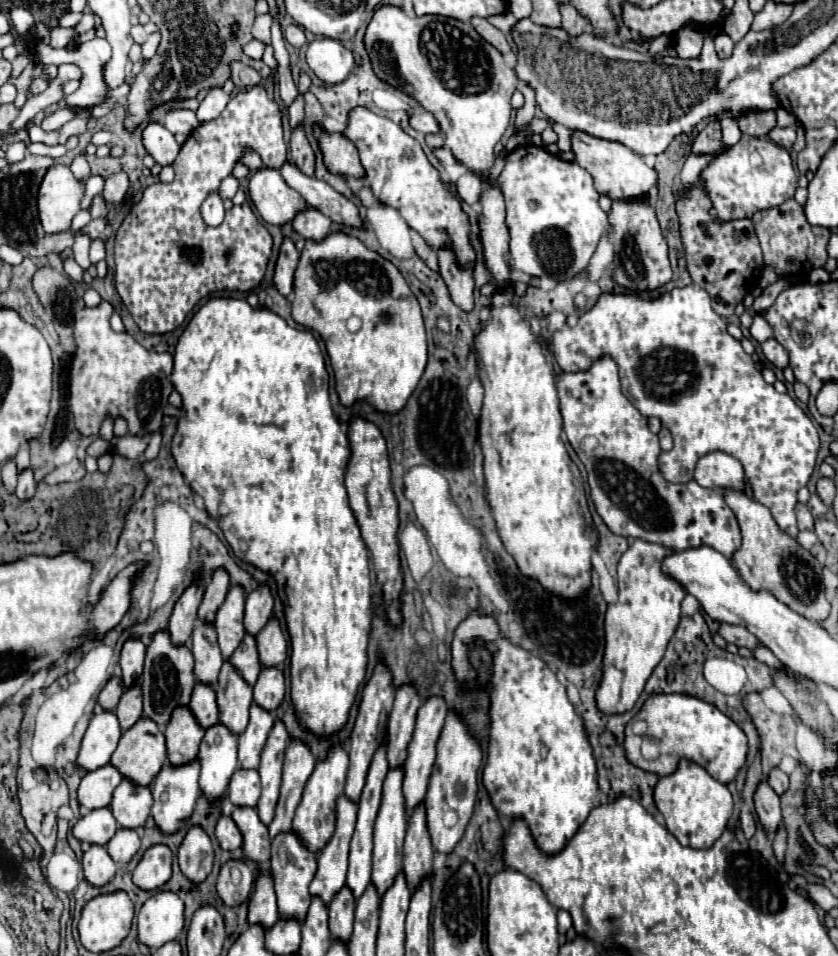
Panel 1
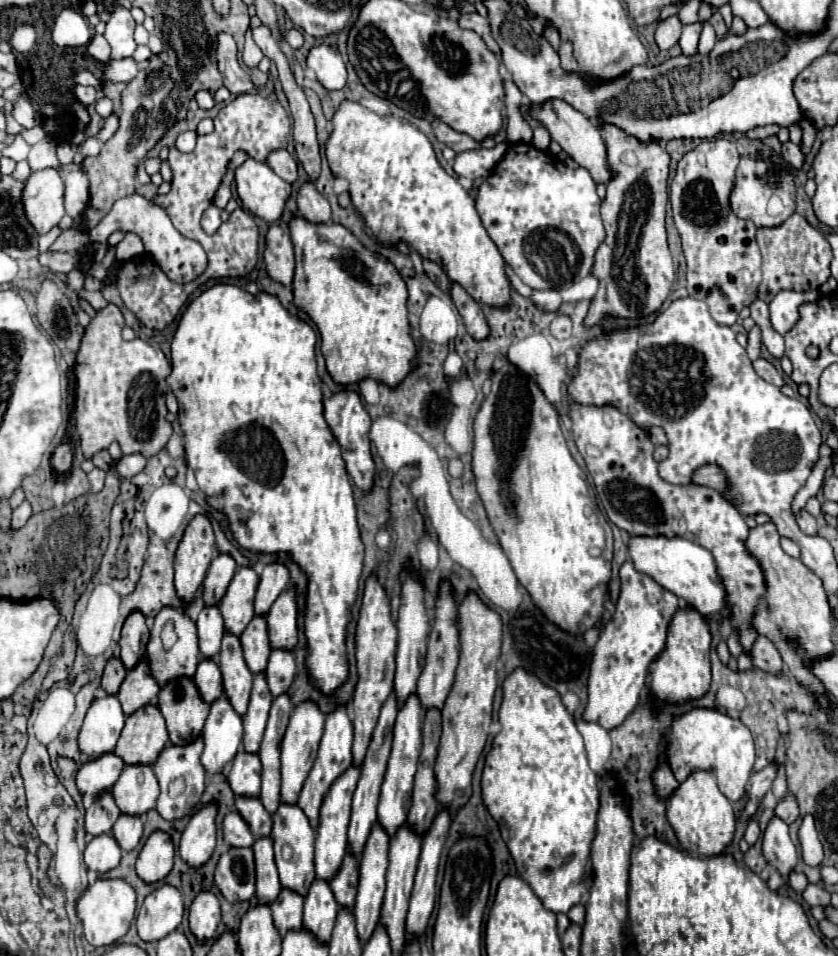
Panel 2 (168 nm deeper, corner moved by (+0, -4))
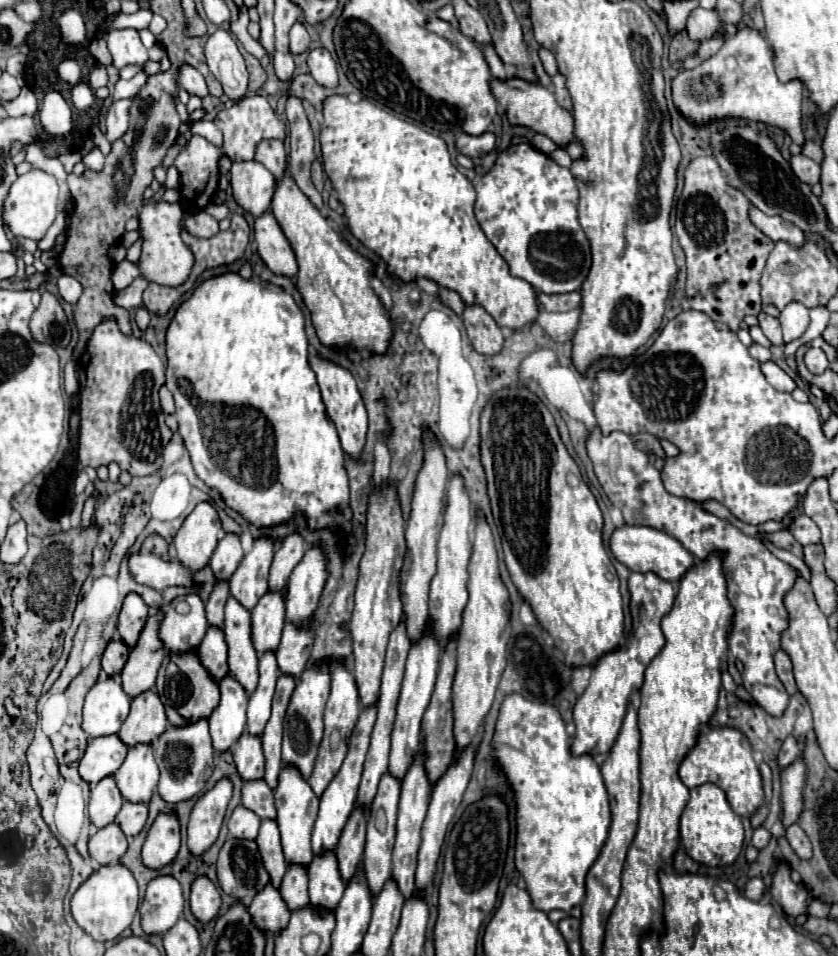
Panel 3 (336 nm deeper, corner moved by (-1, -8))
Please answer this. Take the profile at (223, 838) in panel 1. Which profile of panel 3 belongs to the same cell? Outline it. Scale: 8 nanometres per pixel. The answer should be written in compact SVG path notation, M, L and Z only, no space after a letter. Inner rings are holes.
M237 806L229 818L229 834L233 838L239 838L239 840L255 840L257 838L257 832L259 832L259 824L261 820L251 812L247 810L245 806Z

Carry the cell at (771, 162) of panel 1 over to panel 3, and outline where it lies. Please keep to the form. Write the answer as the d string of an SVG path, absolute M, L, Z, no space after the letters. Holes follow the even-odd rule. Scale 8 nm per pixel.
M753 204L749 208L749 220L773 242L783 240L793 246L801 246L805 242L805 234L795 224L789 224L789 220L781 220L781 216L765 216L765 212L761 212Z

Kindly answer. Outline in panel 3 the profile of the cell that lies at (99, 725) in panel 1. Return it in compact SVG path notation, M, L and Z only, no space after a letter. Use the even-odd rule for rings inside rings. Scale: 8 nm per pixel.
M119 676L101 678L85 698L83 732L91 738L117 734L129 714L129 702Z

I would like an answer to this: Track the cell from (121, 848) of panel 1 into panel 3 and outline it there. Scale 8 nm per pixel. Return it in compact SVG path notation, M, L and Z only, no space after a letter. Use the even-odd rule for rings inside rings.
M123 802L121 812L117 814L115 822L119 824L119 828L125 832L127 838L137 836L145 822L147 822L147 804L133 804L133 802Z

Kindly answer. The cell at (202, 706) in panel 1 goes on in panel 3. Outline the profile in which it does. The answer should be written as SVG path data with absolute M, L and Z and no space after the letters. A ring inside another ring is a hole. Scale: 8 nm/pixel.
M209 628L201 646L199 646L199 660L203 668L213 676L213 680L221 682L229 668L227 668L227 644L221 628Z

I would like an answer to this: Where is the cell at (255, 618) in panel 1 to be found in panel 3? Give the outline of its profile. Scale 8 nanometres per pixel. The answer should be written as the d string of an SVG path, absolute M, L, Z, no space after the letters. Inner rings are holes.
M291 534L275 550L275 558L269 570L269 592L285 592L293 568L303 560L307 550L305 540L299 534Z

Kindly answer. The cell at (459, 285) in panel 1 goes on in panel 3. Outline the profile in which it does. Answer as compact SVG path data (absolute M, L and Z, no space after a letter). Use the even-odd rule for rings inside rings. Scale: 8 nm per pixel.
M471 304L465 306L463 312L463 322L465 322L465 330L467 336L473 344L473 348L479 354L497 354L503 346L503 334L501 328L497 326L497 322L485 312L485 308L481 308L479 304Z

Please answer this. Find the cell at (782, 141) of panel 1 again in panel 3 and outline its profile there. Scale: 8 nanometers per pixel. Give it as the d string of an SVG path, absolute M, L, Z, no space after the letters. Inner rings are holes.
M797 154L797 156L791 156L789 164L791 164L795 176L797 176L801 182L805 182L805 184L809 184L809 186L813 186L813 184L819 182L821 168L819 168L819 164L813 162L811 158L807 158L807 156L803 156L803 154Z

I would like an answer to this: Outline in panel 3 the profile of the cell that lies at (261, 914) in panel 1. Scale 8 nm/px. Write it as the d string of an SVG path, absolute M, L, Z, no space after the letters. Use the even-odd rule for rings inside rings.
M261 820L261 828L259 828L259 836L257 836L257 846L261 852L261 860L265 864L265 870L269 872L271 884L273 888L281 888L281 880L283 874L287 870L285 858L283 858L283 850L281 850L281 842L279 842L279 830L277 830L277 822L275 820Z

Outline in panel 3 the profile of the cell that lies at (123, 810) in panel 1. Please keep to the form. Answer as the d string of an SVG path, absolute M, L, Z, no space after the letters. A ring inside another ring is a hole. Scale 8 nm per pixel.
M137 744L129 748L129 754L121 768L113 776L121 796L129 802L149 802L159 784L159 768L153 760L153 748Z

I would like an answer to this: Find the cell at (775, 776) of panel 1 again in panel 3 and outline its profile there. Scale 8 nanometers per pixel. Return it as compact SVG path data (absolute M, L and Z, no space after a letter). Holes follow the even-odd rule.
M791 824L787 830L785 830L785 838L789 840L791 848L797 852L799 858L803 860L809 860L811 858L811 844L809 844L809 838L805 836L803 828L799 824Z

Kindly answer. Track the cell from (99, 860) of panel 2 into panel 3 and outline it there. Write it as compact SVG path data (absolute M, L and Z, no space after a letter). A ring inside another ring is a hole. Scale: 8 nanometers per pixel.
M115 822L97 830L97 834L89 838L89 856L99 866L119 862L125 852L127 852L127 838Z

